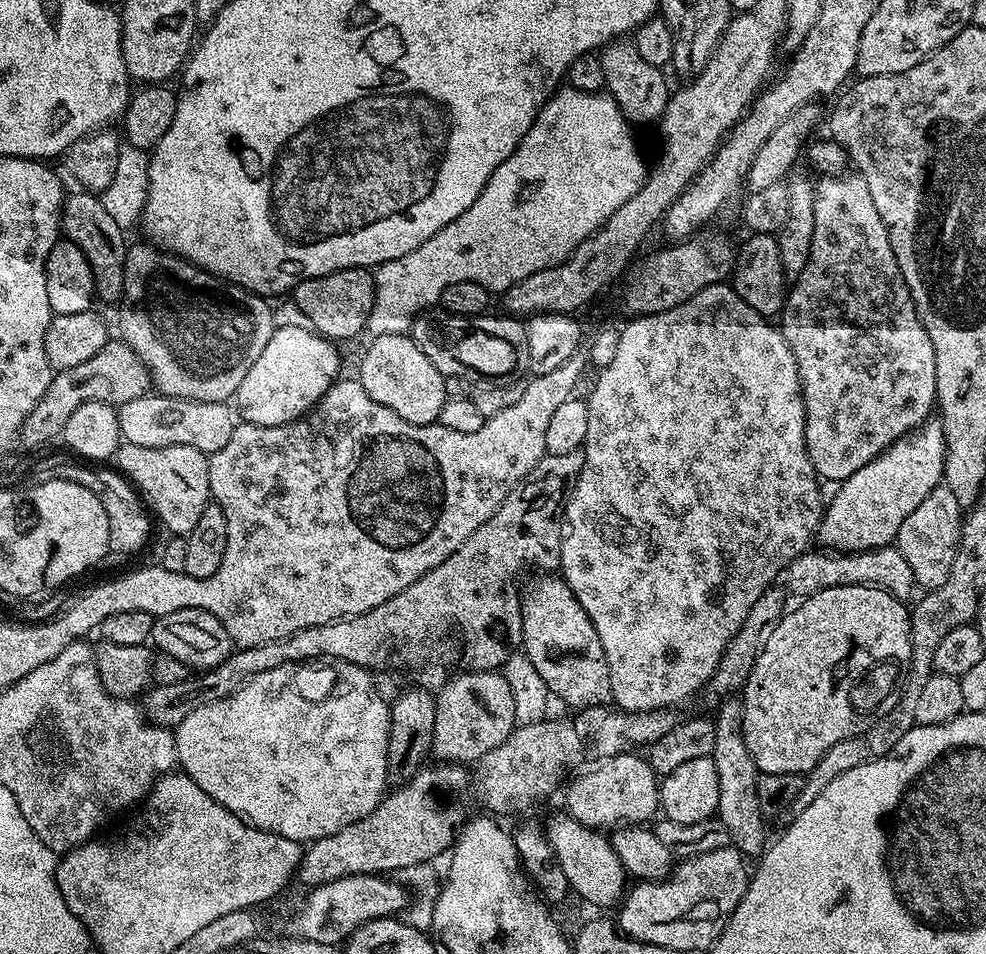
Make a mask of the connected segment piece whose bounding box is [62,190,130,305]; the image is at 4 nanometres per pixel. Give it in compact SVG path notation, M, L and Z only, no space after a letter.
M76 190L76 193L69 195L64 202L62 213L62 232L82 254L86 254L86 262L90 262L92 272L96 276L94 292L106 303L115 305L124 295L124 267L126 266L126 254L128 253L129 241L124 241L125 229L110 218L106 211L103 199L99 195L85 190Z

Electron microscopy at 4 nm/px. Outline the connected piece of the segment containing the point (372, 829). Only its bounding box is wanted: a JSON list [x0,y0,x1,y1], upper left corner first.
[298,762,474,886]

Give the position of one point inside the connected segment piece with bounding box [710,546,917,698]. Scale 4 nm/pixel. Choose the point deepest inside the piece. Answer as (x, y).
(810, 573)

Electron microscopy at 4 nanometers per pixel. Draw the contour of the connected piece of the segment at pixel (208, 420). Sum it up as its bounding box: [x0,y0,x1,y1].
[118,394,237,454]

